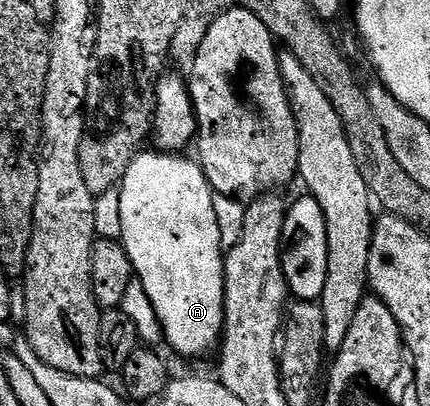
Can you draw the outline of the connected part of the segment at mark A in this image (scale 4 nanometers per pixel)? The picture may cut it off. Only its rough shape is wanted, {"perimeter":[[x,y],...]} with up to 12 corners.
{"perimeter":[[143,150],[120,242],[182,356],[224,327],[226,257],[201,164]]}

